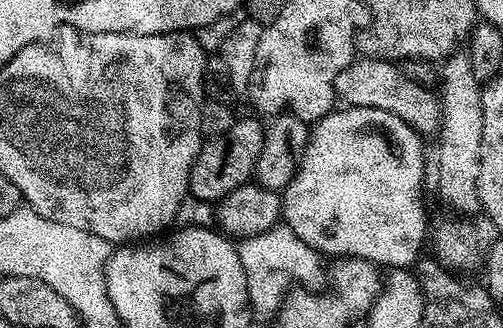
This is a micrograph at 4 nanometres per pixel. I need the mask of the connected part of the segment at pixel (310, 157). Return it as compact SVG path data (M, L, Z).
M350 106L347 108L336 108L333 109L331 114L327 114L326 117L321 118L319 122L315 123L311 127L310 133L308 135L308 143L304 149L304 155L299 158L296 164L296 171L294 176L290 180L290 184L282 191L282 222L283 225L288 226L293 230L294 234L298 236L299 239L304 240L306 244L317 251L321 256L327 256L327 254L332 254L336 258L361 258L367 262L372 262L378 268L408 268L413 265L421 257L422 251L420 249L425 249L426 246L426 222L424 226L424 194L420 189L424 186L424 146L422 143L421 135L417 134L416 130L410 124L406 124L406 120L402 120L398 116L394 116L394 112L386 112L382 108L358 108L357 106Z

